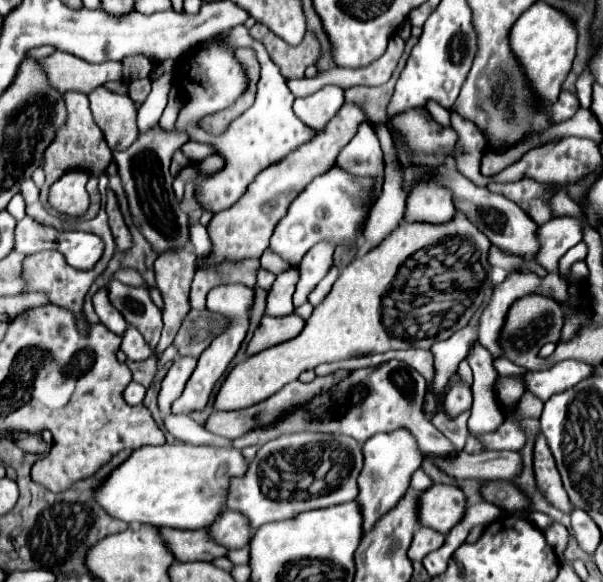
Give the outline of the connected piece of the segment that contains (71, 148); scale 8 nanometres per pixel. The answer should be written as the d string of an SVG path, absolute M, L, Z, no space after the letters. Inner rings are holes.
M65 92L63 94L63 100L65 100L65 106L67 106L67 120L65 120L65 126L57 132L55 140L49 144L49 148L45 150L43 154L43 170L45 170L45 184L41 188L41 204L49 210L49 204L47 204L47 192L49 192L49 186L61 176L65 174L67 170L73 170L73 168L83 168L91 174L91 180L87 182L87 192L91 196L91 206L87 210L87 214L83 216L83 220L89 220L93 216L97 216L99 212L99 206L101 206L101 196L99 196L99 190L97 190L97 176L101 172L105 172L107 164L111 162L111 150L101 134L101 130L97 128L97 124L93 122L93 116L91 116L91 108L89 108L89 98L87 94L81 94L81 92Z

